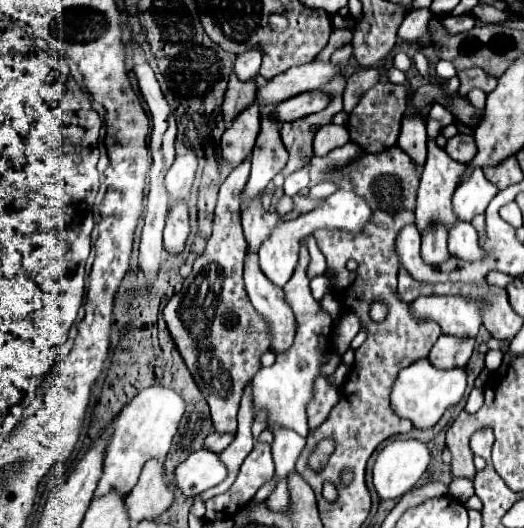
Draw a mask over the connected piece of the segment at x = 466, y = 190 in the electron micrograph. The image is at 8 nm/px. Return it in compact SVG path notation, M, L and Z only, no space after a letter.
M477 166L471 170L471 176L467 180L463 180L459 184L459 188L455 190L455 196L453 196L453 210L455 214L465 220L465 222L471 222L473 216L477 214L483 214L485 208L489 206L489 202L497 196L497 186L493 186L483 170Z

